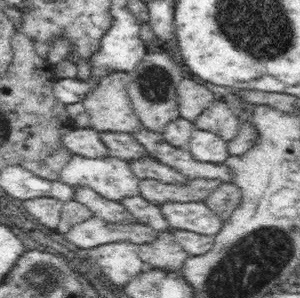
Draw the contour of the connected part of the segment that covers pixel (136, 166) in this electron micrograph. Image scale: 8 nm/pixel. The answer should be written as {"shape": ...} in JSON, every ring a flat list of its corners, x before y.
{"shape":[[153,156,128,161,134,176,142,179,154,179,161,183,186,185,188,177,180,174,177,169,164,165]]}

